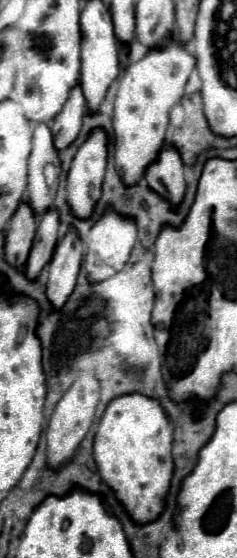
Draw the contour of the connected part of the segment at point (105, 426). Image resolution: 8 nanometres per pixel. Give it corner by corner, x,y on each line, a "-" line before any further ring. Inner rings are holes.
128,394
112,400
100,420
94,438
94,460
102,482
112,488
118,502
136,524
160,518
174,474
172,424
158,400
142,394

